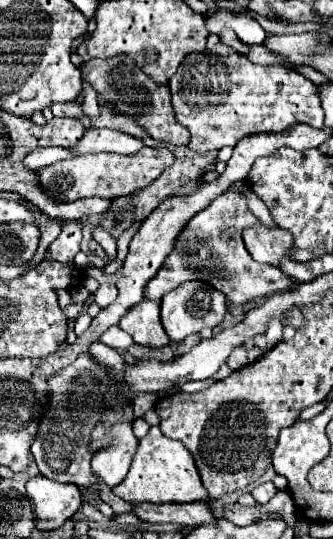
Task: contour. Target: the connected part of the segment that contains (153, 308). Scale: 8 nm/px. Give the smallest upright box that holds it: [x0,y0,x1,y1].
[119,299,169,347]

